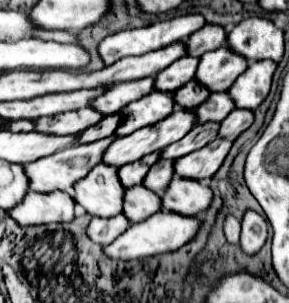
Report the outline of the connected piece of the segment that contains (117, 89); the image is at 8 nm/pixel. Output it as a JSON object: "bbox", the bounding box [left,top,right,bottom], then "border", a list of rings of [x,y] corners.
{"bbox":[89,77,153,115],"border":[[[153,77],[119,83],[119,85],[109,87],[109,91],[105,91],[105,95],[99,95],[97,99],[93,99],[93,103],[89,103],[89,107],[97,107],[97,111],[101,111],[101,115],[113,115],[113,111],[119,111],[121,107],[145,97],[151,91],[153,91]]]}

